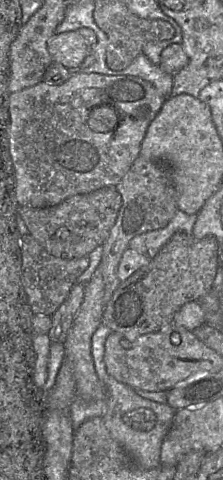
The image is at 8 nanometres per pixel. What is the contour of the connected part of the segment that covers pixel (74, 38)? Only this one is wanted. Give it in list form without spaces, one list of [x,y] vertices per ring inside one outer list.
[[[77,30],[53,35],[49,39],[47,47],[53,62],[62,64],[70,71],[79,69],[84,59],[93,52],[93,47]]]

